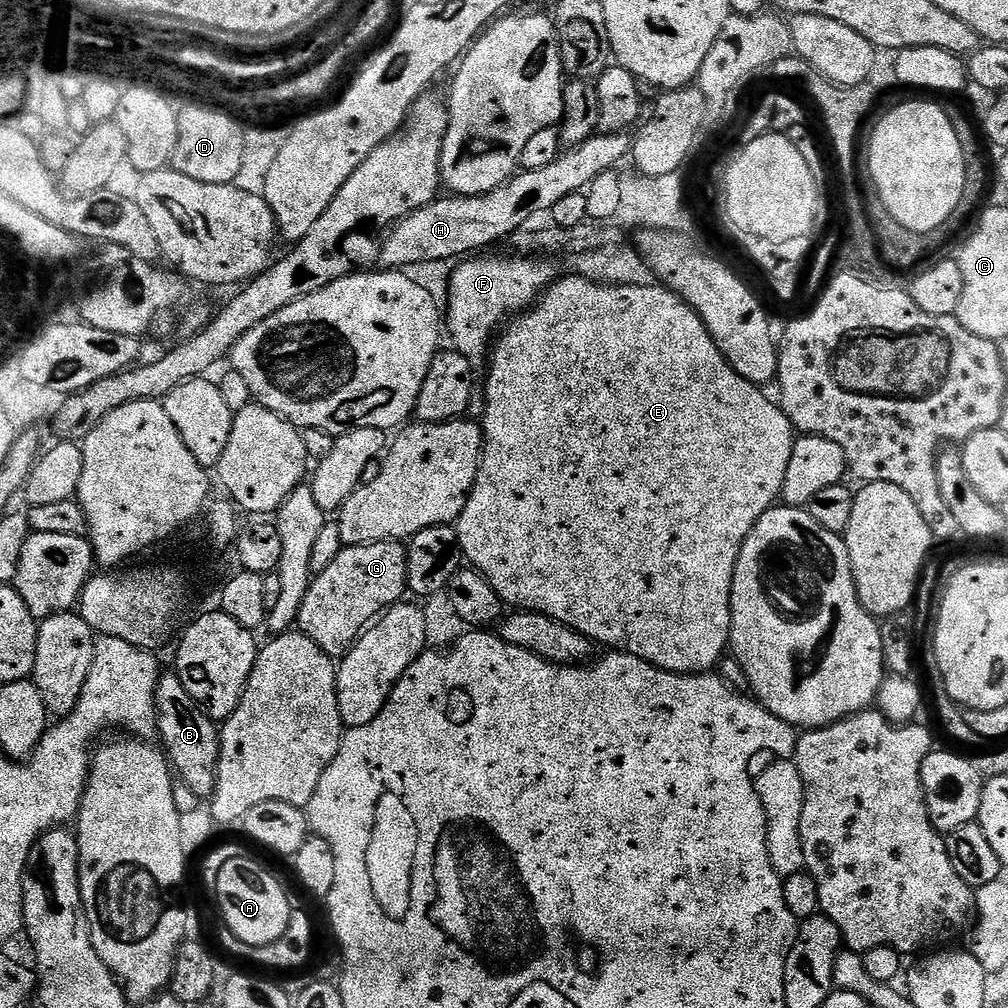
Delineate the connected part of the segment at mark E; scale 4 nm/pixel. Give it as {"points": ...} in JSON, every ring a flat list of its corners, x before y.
{"points":[[573,275,564,276,561,280,559,277,555,282,549,284,540,299,531,308,519,313,499,333,498,339,491,349,490,364,492,360,492,369,488,372,488,381,485,384,483,381,482,384,482,395,486,402,486,410,482,417,484,453,480,456,480,469,476,475,472,492,468,495,468,501,462,510,460,519,454,524,456,533,460,536,460,551,463,559,488,579,490,586,500,595,505,605,511,606,513,609,537,612,543,616,554,618,558,622,570,626,576,632,581,632,587,640,591,640,597,645,605,644,605,649,628,652,631,656,642,658,667,672,681,672,687,676,711,673,715,669,712,667,723,658,724,652,726,656,730,648,728,643,730,622,732,621,730,618,730,586,734,578,734,566,738,562,738,554,742,550,742,542,746,542,746,538,750,534,750,530,754,530,758,518,762,518,762,514,766,514,766,510,770,510,781,499,782,482,786,482,786,466,790,466,790,454,792,453,794,439,792,423,779,403,773,397,771,400,764,393,767,391,761,385,751,384,749,380,742,378,742,374,738,374,734,370,734,366,730,366,730,362,724,357,722,350,718,350,710,330,706,330,702,318,677,292,672,292,663,286,597,283,595,280,588,279,587,276]]}

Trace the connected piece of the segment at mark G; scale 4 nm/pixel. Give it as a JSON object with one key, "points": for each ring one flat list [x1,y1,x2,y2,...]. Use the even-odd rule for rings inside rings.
{"points":[[387,540,345,546,340,549,338,558,334,558,334,562,326,566,326,570,313,575,310,590,306,590,306,598,302,602,298,621,299,631,310,637,326,655,333,658,343,657,377,617,405,599,407,587,408,549,401,541]]}

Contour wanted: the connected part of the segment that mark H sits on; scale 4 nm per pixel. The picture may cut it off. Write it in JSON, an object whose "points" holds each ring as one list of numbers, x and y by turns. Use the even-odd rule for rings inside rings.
{"points":[[618,132,607,134,597,134,591,136,582,146,565,151,556,157,555,164,542,166,542,170,530,170,529,172,520,170,512,179,493,192,487,192,482,196,458,196,455,194,445,195,437,198,424,208,419,208,417,212,412,212,405,220,400,221,383,237,378,255,378,264,384,270,403,270,411,263,432,262,434,259,468,258,479,248,488,248,491,244,496,244,499,240,507,241,510,236,520,229,523,229,535,216,551,213,556,202,561,201,566,195,575,192,583,193,588,185,604,171,610,171,620,166,623,160,627,161,630,156,630,140,627,135]]}

